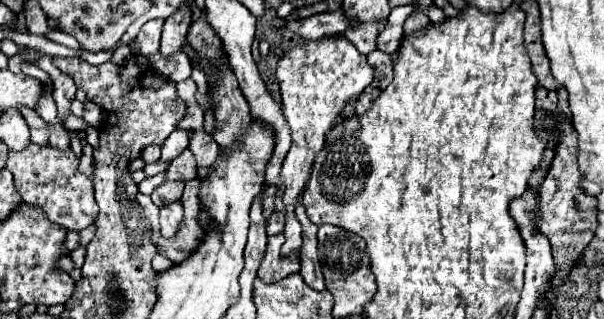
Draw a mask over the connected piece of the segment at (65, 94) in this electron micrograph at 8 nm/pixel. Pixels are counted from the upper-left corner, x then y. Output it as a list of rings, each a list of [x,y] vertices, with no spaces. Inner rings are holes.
[[[49,55],[41,57],[35,65],[41,67],[41,69],[45,69],[45,71],[51,75],[53,85],[55,85],[55,89],[53,89],[53,99],[55,99],[55,103],[57,103],[57,119],[59,119],[61,125],[65,125],[65,117],[71,115],[71,101],[75,99],[77,87],[75,87],[75,83],[73,83],[71,77],[67,77],[65,73],[61,73],[61,71],[51,63],[51,57],[49,57]]]

